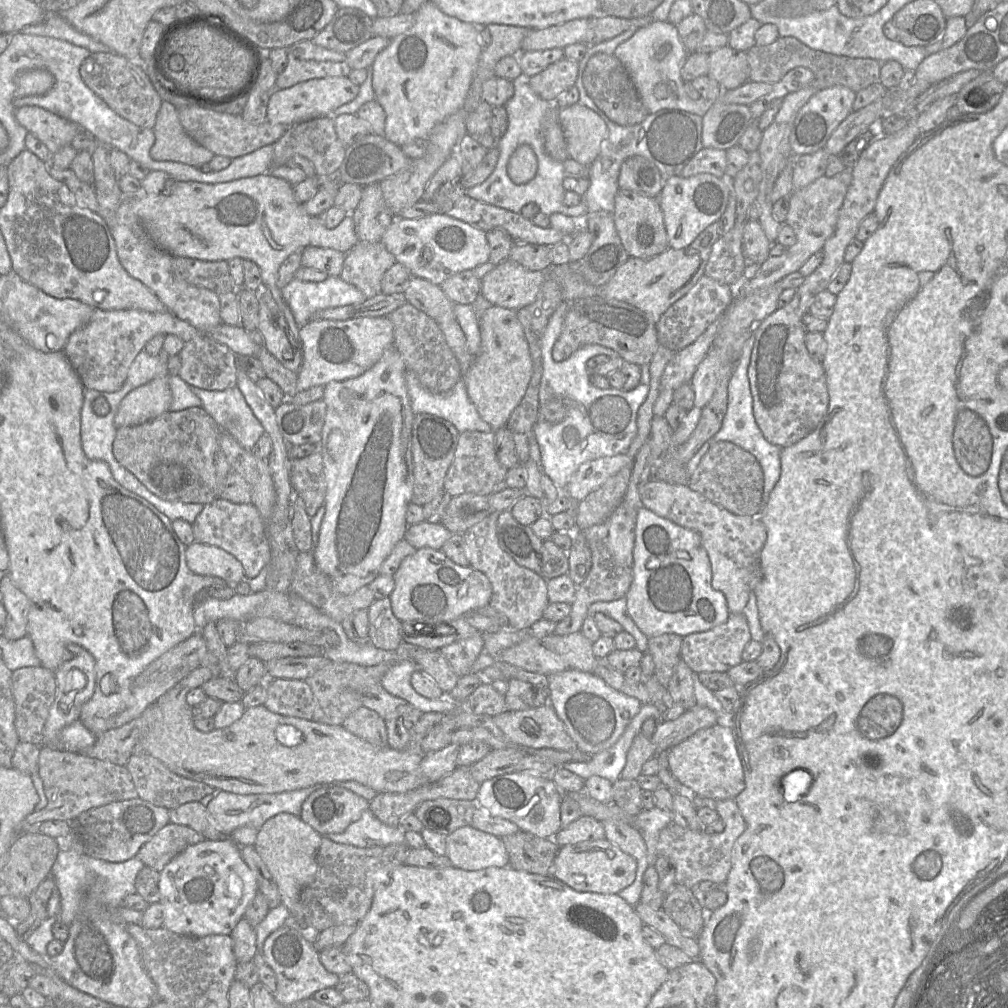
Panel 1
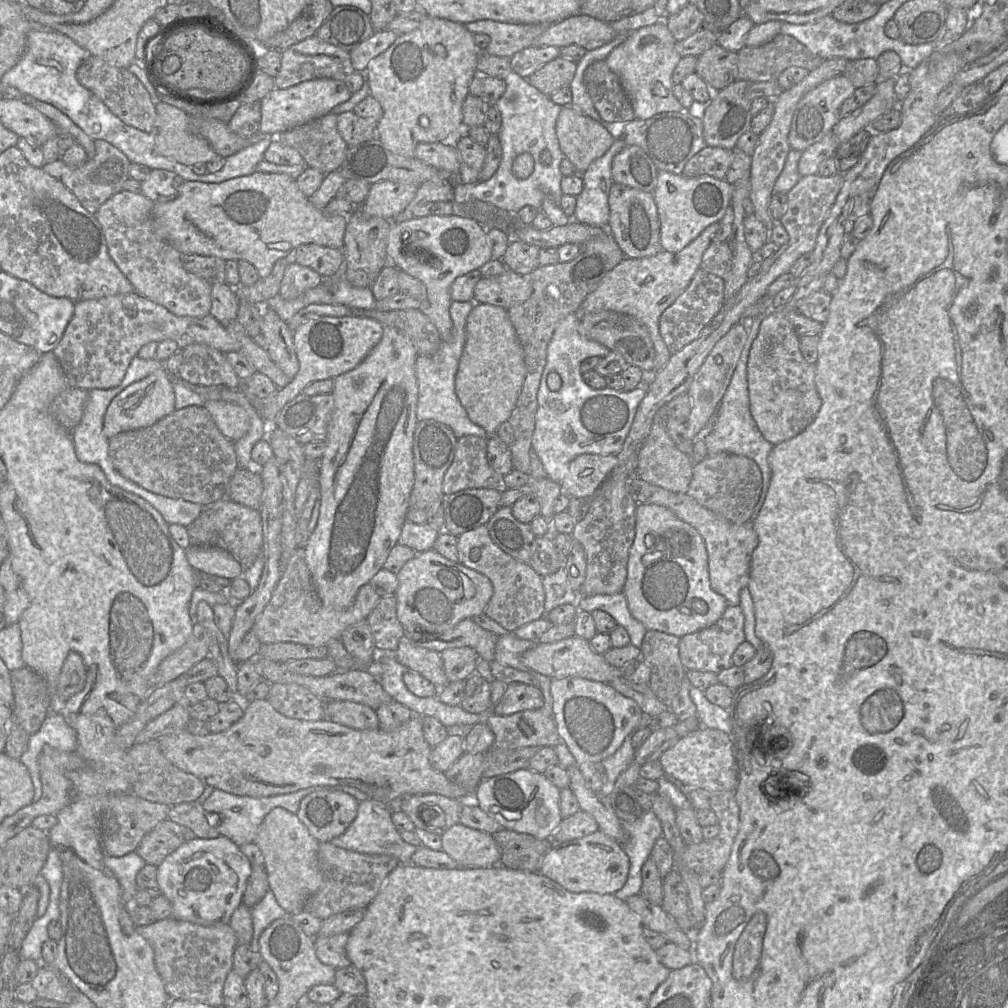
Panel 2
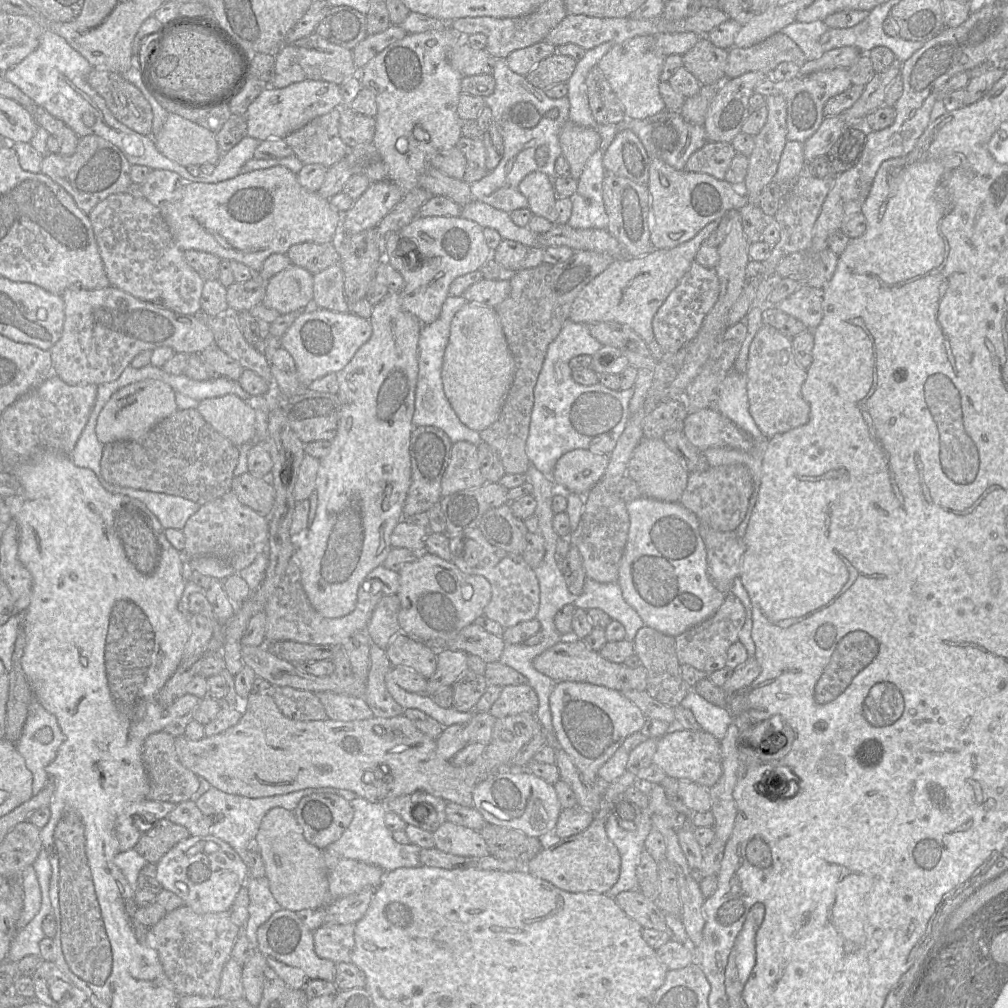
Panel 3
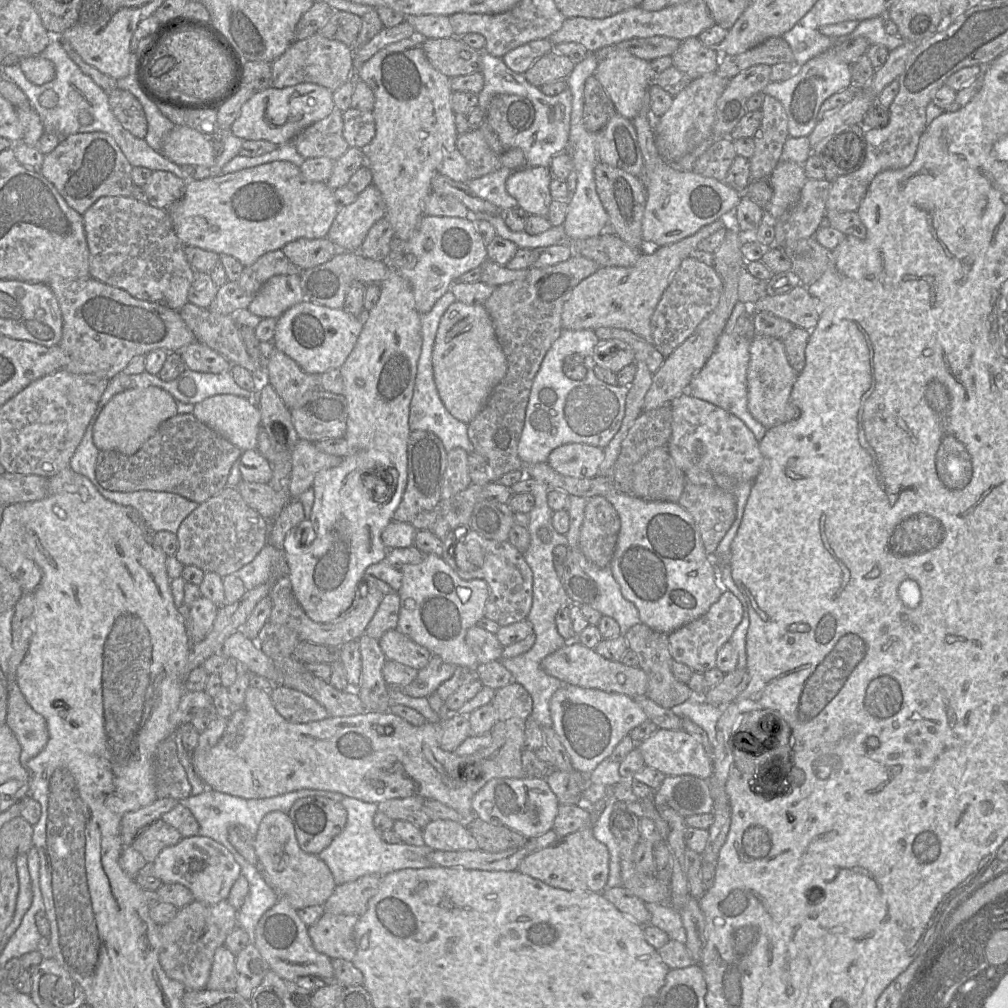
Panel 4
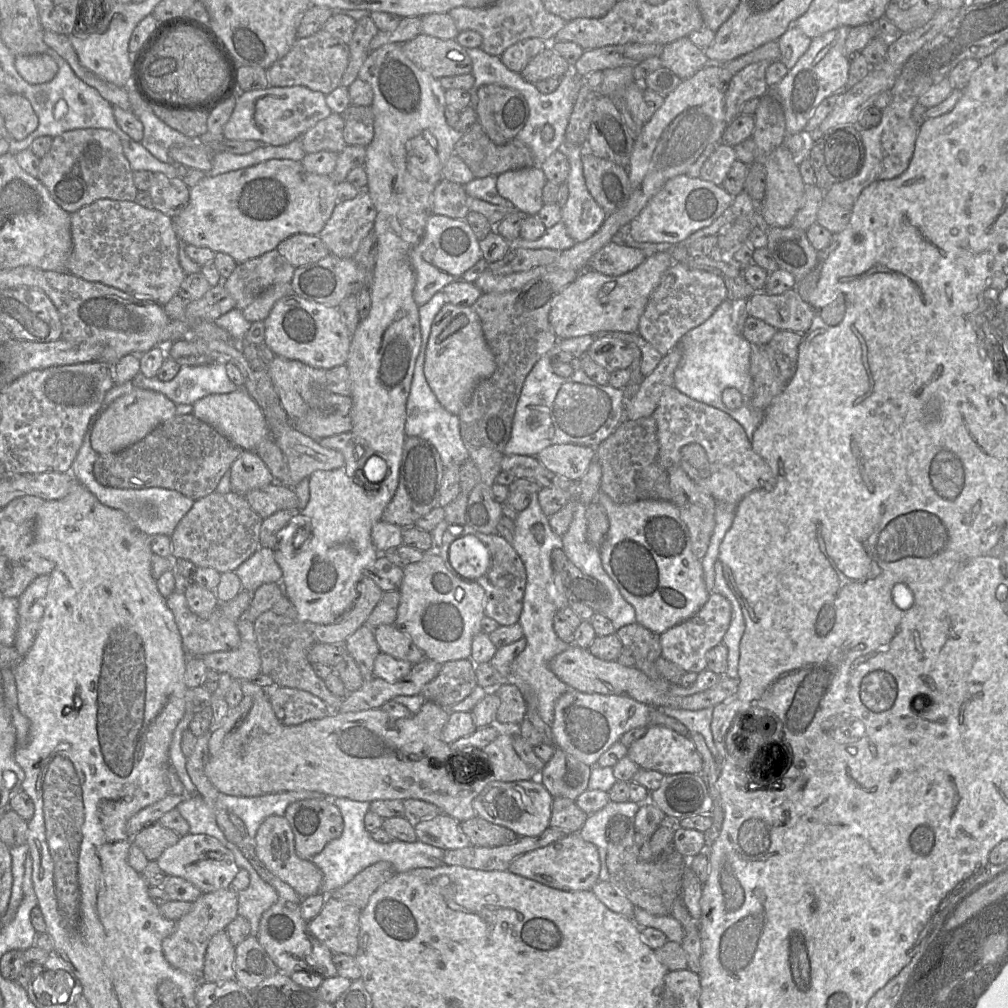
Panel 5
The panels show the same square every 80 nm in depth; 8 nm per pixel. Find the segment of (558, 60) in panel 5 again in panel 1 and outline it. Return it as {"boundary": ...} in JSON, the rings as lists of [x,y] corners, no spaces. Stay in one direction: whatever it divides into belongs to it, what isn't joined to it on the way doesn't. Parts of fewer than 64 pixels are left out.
{"boundary":[[[564,57],[525,80],[540,98],[556,102],[561,92],[575,85],[578,68],[579,61]]]}

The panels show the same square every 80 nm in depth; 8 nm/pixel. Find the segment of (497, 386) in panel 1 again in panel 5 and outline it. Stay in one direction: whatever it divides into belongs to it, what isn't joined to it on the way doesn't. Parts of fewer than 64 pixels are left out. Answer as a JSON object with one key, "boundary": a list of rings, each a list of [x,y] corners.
{"boundary":[[[446,303],[433,320],[424,364],[426,380],[437,400],[458,416],[469,403],[478,382],[495,370],[495,357],[484,338],[478,314],[472,307]]]}

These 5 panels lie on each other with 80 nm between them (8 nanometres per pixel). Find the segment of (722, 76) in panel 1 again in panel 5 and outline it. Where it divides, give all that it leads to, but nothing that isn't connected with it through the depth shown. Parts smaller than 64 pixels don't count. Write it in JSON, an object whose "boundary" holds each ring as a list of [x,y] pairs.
{"boundary":[[[688,37],[663,45],[659,58],[662,67],[668,68],[682,80],[711,63],[704,49],[696,46]]]}

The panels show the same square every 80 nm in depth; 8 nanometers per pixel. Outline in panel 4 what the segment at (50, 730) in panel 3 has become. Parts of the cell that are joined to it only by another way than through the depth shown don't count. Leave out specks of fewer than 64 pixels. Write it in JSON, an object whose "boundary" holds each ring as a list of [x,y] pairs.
{"boundary":[[[16,679],[7,681],[6,724],[21,747],[20,762],[28,769],[28,761],[45,748],[49,734],[46,720],[26,702]]]}

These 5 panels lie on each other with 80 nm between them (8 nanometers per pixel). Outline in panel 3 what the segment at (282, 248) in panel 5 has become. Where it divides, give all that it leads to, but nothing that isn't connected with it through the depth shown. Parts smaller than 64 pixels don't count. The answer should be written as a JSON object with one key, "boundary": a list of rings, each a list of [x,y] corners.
{"boundary":[[[304,242],[292,245],[287,251],[292,264],[313,275],[339,263],[339,254],[333,244]]]}

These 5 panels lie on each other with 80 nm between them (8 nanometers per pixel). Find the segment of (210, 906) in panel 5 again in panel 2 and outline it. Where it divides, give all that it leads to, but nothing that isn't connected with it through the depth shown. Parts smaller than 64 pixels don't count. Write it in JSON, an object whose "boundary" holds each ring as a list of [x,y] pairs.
{"boundary":[[[168,917],[163,920],[154,921],[153,923],[147,926],[137,926],[137,932],[149,942],[149,944],[151,945],[154,951],[155,966],[160,977],[162,978],[165,990],[168,996],[170,997],[170,999],[190,1000],[190,1001],[203,1003],[213,1007],[223,1006],[224,1003],[223,987],[228,973],[233,969],[233,954],[237,946],[236,934],[234,933],[234,931],[232,930],[229,924],[203,926],[191,922],[176,920],[173,917]]]}

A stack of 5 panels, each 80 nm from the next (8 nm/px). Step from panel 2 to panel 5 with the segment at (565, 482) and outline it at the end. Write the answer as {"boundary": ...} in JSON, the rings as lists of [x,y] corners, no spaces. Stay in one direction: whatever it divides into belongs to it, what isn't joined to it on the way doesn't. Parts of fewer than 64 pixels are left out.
{"boundary":[[[556,444],[541,450],[537,459],[553,473],[579,481],[595,458],[595,447]]]}

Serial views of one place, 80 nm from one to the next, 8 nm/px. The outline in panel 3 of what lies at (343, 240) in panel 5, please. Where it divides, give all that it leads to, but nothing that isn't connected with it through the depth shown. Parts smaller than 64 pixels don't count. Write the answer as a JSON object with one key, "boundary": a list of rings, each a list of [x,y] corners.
{"boundary":[[[390,181],[372,182],[351,209],[342,213],[341,229],[348,233],[358,233],[376,227],[404,195]]]}

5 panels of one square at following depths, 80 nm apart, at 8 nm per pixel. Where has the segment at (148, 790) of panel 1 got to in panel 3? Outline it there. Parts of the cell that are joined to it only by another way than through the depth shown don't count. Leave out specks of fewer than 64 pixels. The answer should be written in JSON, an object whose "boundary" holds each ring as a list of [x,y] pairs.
{"boundary":[[[156,732],[145,739],[142,748],[142,761],[150,784],[148,800],[178,805],[190,800],[200,787],[198,776],[184,767],[177,757],[175,737],[166,732]]]}

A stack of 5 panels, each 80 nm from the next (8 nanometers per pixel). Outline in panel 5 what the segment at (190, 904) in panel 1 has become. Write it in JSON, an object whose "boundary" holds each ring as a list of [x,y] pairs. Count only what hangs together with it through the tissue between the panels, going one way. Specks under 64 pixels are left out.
{"boundary":[[[189,833],[182,836],[174,846],[162,853],[157,859],[157,863],[167,876],[177,876],[187,880],[202,894],[230,887],[240,870],[232,851],[219,840],[207,834]]]}

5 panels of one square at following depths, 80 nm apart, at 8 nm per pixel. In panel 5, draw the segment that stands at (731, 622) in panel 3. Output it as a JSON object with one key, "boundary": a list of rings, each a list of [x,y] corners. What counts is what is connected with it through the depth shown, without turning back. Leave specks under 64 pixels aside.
{"boundary":[[[711,592],[707,602],[694,616],[660,634],[661,657],[685,672],[706,670],[707,652],[722,642],[731,621],[731,610],[731,604],[724,596]]]}

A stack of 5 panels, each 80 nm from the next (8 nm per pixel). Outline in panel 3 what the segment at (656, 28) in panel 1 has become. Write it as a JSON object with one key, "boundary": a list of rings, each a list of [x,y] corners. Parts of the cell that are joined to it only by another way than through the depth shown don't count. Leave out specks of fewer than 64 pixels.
{"boundary":[[[641,35],[616,43],[598,62],[597,66],[622,103],[627,118],[641,120],[666,110],[659,92],[665,57],[658,52],[653,35]]]}

